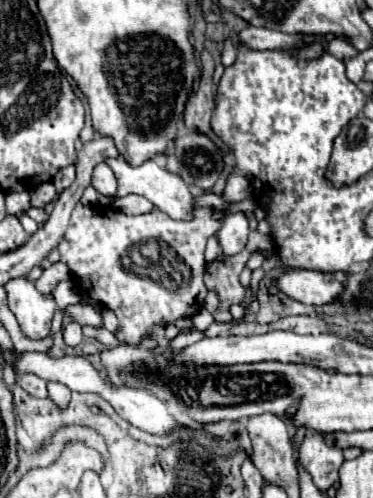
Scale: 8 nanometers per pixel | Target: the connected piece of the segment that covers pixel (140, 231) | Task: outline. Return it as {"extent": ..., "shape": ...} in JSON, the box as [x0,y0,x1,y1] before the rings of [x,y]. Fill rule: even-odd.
{"extent":[58,203,222,343],"shape":[[[78,203],[58,251],[78,287],[116,313],[122,329],[116,333],[120,341],[136,343],[150,329],[156,339],[164,339],[164,329],[156,327],[158,323],[192,317],[202,309],[208,293],[202,283],[206,239],[220,225],[222,219],[214,217],[214,209],[194,209],[192,219],[176,221],[160,209],[128,217],[118,209],[92,209]]]}

